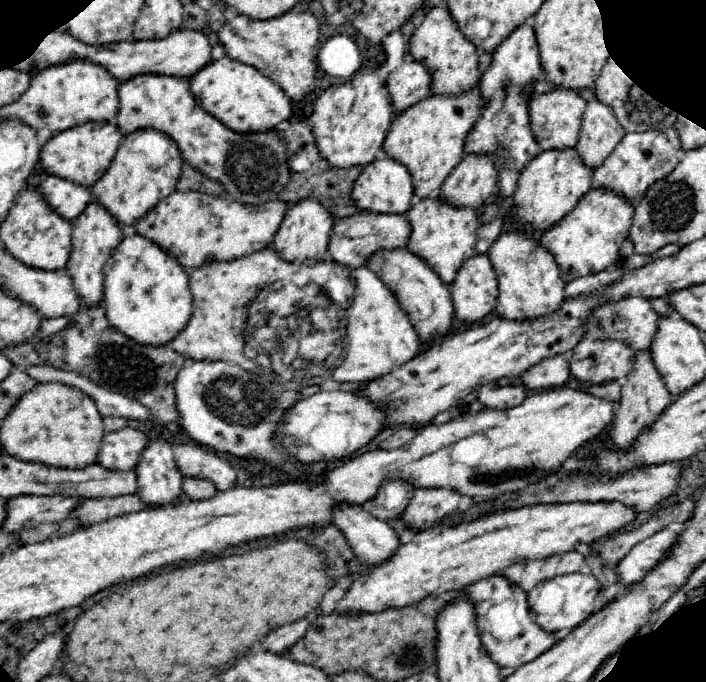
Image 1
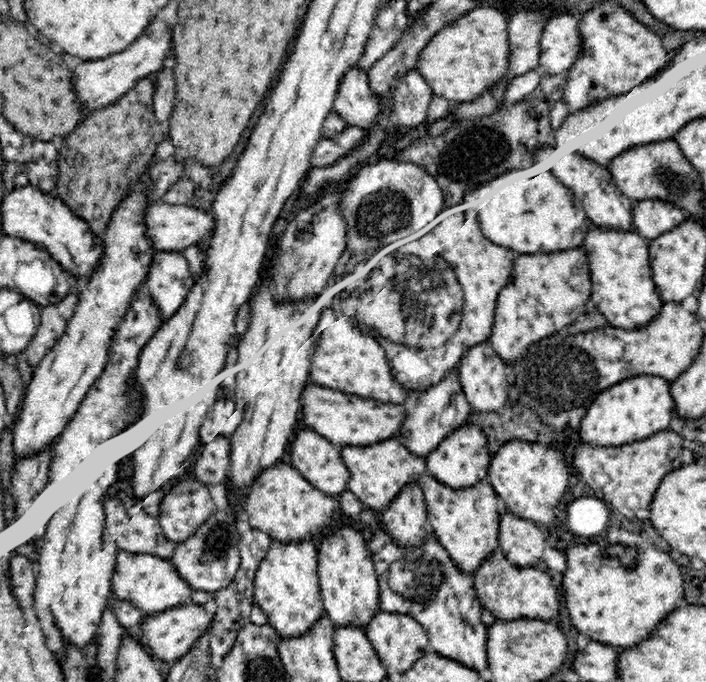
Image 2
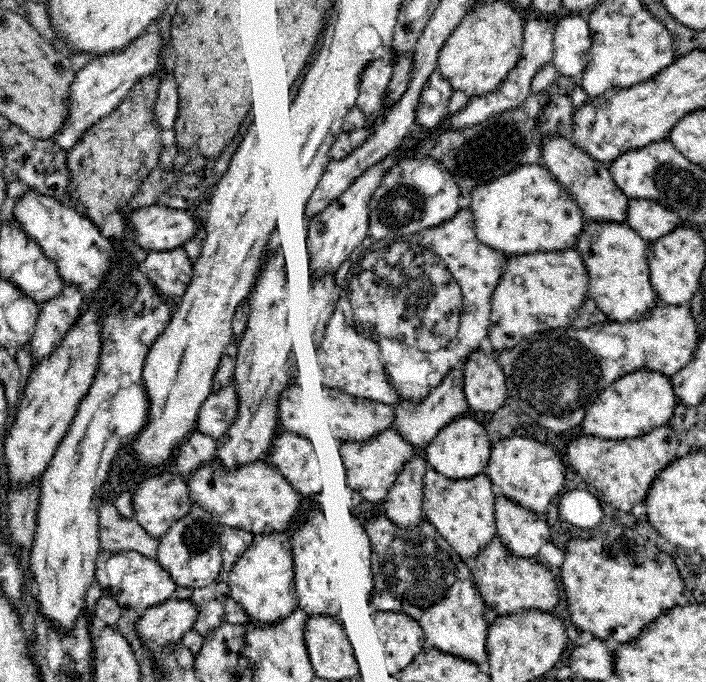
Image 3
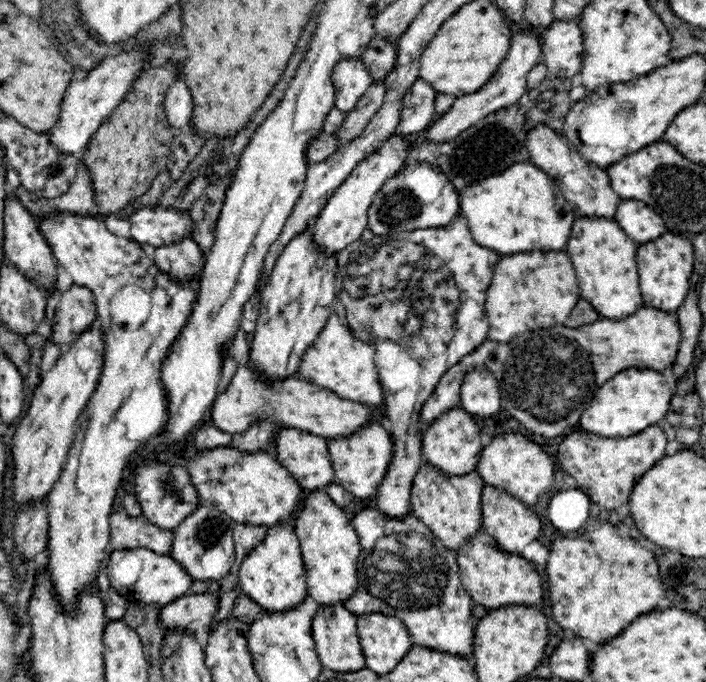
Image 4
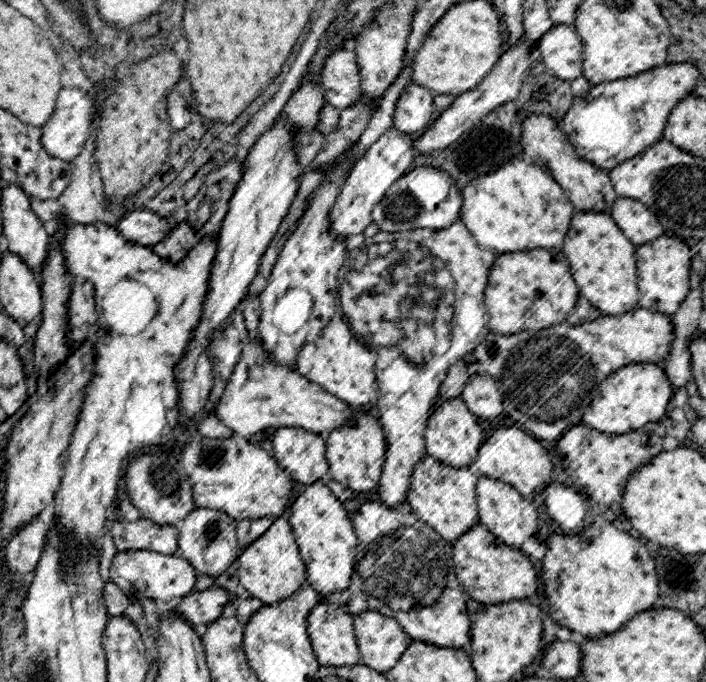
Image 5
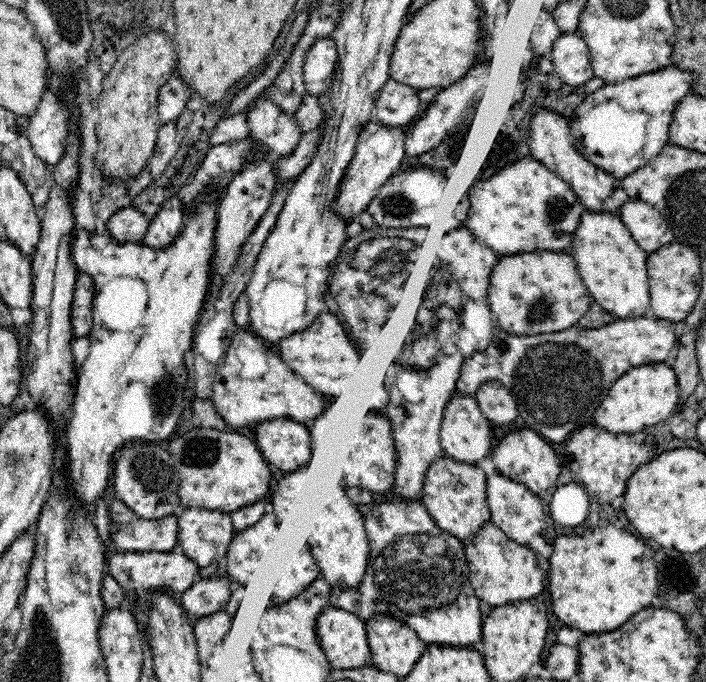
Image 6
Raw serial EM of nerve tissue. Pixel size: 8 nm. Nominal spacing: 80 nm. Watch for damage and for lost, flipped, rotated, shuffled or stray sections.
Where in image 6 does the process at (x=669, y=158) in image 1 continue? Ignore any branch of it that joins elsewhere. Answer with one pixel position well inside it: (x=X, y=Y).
(x=283, y=643)

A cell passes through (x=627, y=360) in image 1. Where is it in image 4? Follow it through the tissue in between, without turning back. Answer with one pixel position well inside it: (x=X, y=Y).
(x=168, y=497)

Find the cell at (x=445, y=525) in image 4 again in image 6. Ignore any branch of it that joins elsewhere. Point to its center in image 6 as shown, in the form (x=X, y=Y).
(x=456, y=496)

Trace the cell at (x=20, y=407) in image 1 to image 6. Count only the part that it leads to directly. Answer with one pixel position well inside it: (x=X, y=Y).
(x=439, y=44)

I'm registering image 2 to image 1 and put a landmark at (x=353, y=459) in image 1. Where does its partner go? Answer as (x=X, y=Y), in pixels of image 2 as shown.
(x=255, y=266)

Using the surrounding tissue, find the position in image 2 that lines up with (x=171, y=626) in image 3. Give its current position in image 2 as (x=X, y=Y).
(x=192, y=628)

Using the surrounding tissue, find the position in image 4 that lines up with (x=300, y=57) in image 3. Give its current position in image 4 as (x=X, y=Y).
(x=282, y=60)

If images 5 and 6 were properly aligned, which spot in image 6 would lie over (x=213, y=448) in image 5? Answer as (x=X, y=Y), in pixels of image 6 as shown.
(x=204, y=444)

